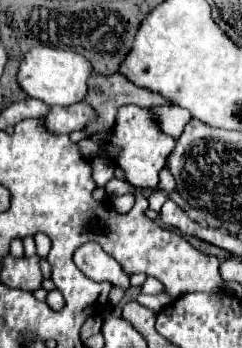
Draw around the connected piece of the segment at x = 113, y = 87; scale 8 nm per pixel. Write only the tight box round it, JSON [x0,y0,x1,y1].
[86,74,174,134]

